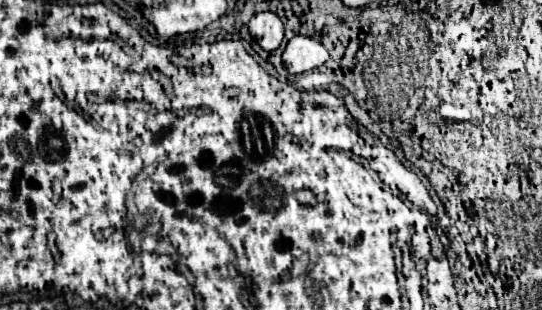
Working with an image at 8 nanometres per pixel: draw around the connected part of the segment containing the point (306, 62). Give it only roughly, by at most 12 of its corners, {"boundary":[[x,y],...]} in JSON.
{"boundary":[[294,35],[282,59],[290,73],[326,63],[328,51],[312,37]]}

